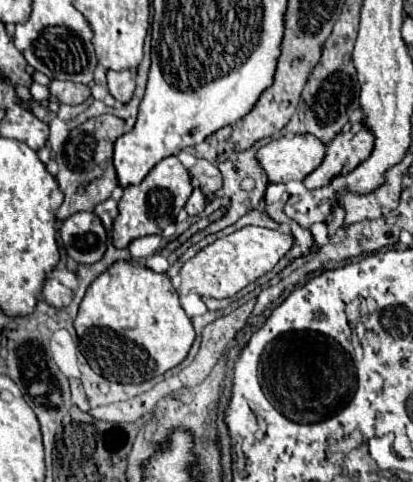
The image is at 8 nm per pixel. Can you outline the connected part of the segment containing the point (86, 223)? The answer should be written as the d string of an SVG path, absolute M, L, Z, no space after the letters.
M89 211L67 217L59 227L59 235L67 255L77 263L97 263L107 247L107 233L99 223L99 217Z

